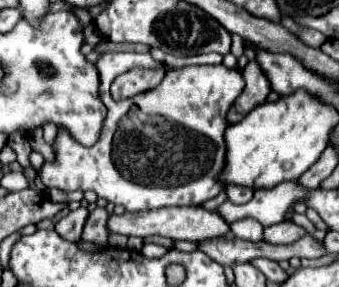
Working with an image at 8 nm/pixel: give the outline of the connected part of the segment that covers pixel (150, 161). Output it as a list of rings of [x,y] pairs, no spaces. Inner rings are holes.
[[[107,52],[97,60],[97,70],[101,76],[101,100],[109,108],[109,114],[105,118],[105,126],[101,132],[101,140],[85,148],[77,144],[69,134],[61,132],[57,134],[57,140],[53,144],[57,158],[55,162],[45,162],[41,168],[41,180],[47,188],[59,188],[65,192],[71,190],[93,190],[99,198],[105,198],[113,204],[123,204],[129,212],[141,212],[141,210],[157,210],[165,206],[199,206],[203,202],[217,196],[223,188],[217,184],[215,176],[225,164],[225,142],[223,132],[227,128],[225,114],[235,102],[235,98],[243,92],[243,78],[241,72],[229,70],[223,64],[217,66],[183,66],[183,68],[167,68],[165,64],[151,58],[149,52],[137,54],[137,52]],[[133,66],[145,66],[145,68],[165,68],[163,82],[147,92],[141,92],[129,100],[113,100],[109,94],[111,82],[127,72]]]

